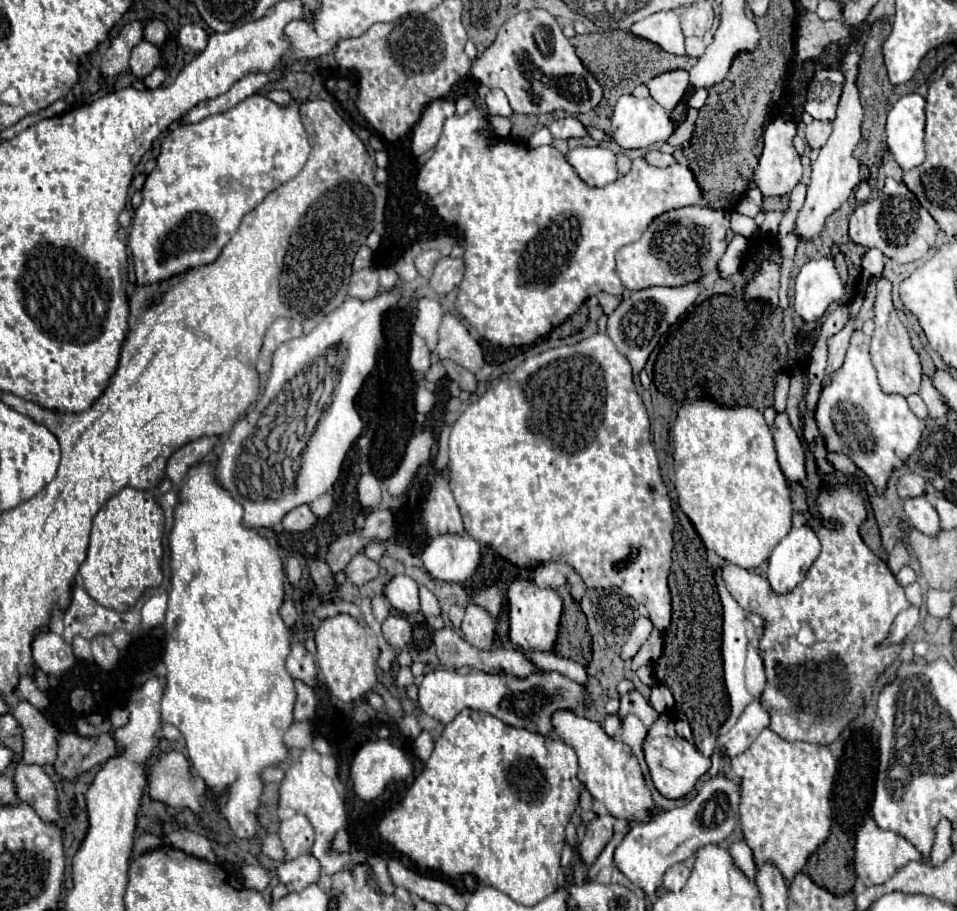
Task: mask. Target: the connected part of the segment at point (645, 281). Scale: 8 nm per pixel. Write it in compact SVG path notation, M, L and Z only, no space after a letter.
M685 206L685 208L677 208L677 210L669 210L661 216L657 216L649 228L643 232L643 236L621 248L621 254L617 252L617 274L623 282L623 286L627 290L643 290L643 288L651 288L651 286L683 286L687 282L699 282L707 272L717 270L717 262L721 260L721 256L725 254L727 248L727 240L725 234L729 230L729 212L725 210L715 210L709 206Z

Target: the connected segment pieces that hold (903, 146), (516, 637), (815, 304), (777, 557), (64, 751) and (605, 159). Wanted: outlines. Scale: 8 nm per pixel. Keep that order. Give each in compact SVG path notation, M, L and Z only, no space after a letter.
M919 94L901 96L887 116L887 146L903 170L925 160L925 98Z
M515 580L509 586L507 592L507 600L509 600L509 636L511 642L523 650L529 652L555 652L557 646L557 632L559 632L559 620L561 620L563 602L557 596L555 590L551 588L537 588L531 582L525 580Z
M831 258L807 262L795 278L795 310L807 320L819 320L827 306L843 296L843 284Z
M809 524L793 528L773 548L767 560L769 562L767 578L771 588L777 594L791 592L805 578L809 566L815 562L819 552L821 542L817 538L817 532Z
M63 734L59 738L59 756L55 760L57 776L75 780L91 768L103 764L115 754L115 742L111 734L99 734L97 738L83 738L79 734Z
M605 146L575 148L567 154L567 162L575 168L577 176L593 188L603 188L617 180L615 154Z

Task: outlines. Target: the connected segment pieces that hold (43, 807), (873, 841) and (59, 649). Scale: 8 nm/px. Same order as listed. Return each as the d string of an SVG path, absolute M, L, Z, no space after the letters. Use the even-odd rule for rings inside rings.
M21 762L15 764L15 788L17 798L27 802L43 822L59 822L59 800L53 780L45 774L41 766L25 766Z
M873 820L865 822L863 828L859 830L857 840L855 840L855 872L857 872L857 878L865 886L885 884L889 878L895 876L897 870L901 870L911 860L919 860L921 862L923 858L903 836L899 836L895 832L889 832L889 830L877 828L877 824Z
M43 632L33 642L35 664L47 676L63 676L75 666L75 654L69 644L55 632Z

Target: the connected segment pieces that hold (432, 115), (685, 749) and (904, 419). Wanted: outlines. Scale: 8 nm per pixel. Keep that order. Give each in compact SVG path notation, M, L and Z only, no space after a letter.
M447 98L433 100L425 106L421 120L413 128L411 148L415 156L425 154L429 148L433 148L441 136L443 122L455 114L455 102Z
M661 714L655 720L655 724L651 726L651 730L643 742L643 752L645 752L645 760L649 766L653 784L665 798L683 798L711 766L709 758L705 758L685 738L677 736L677 732L673 730L673 722L665 714Z
M855 330L845 362L831 374L831 384L821 392L815 420L829 452L845 454L867 474L877 494L883 494L889 478L901 468L919 446L925 420L919 420L901 394L885 394L877 382L877 372L869 354L871 338Z

